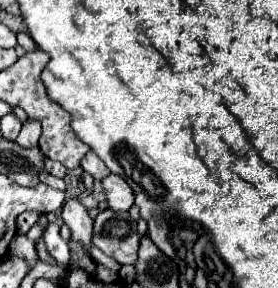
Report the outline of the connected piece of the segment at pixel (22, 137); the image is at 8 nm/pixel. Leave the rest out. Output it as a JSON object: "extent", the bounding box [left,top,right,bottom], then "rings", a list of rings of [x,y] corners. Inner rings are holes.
{"extent":[16,118,40,148],"rings":[[[28,118],[28,120],[22,124],[22,130],[20,130],[16,142],[18,142],[20,146],[24,146],[24,148],[30,148],[30,146],[38,146],[38,138],[40,138],[40,122]]]}

